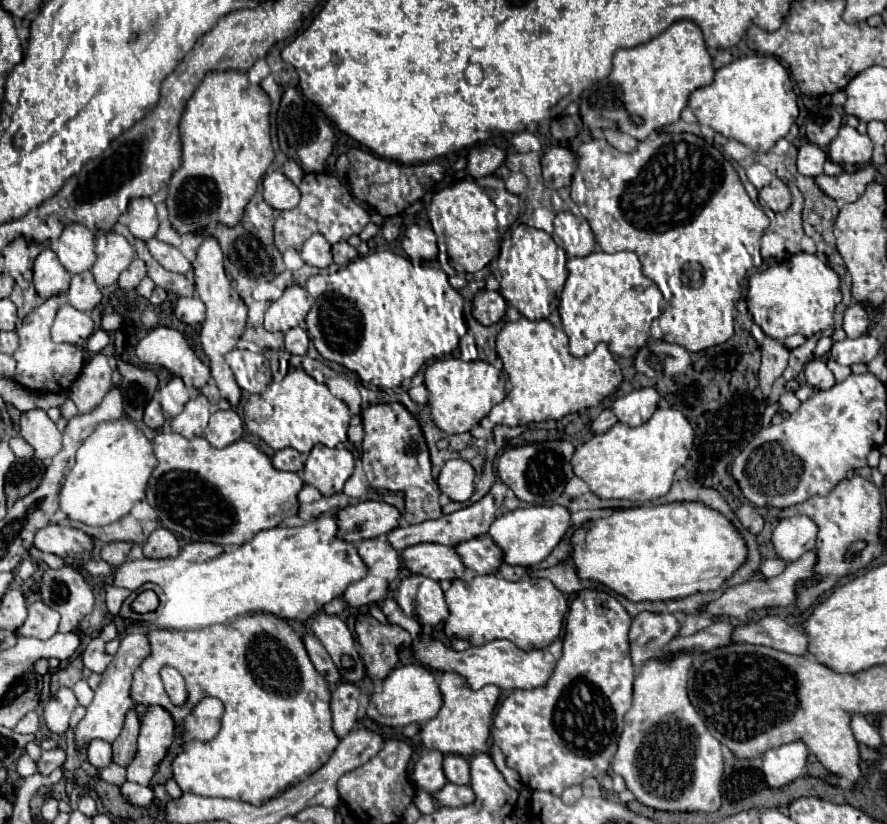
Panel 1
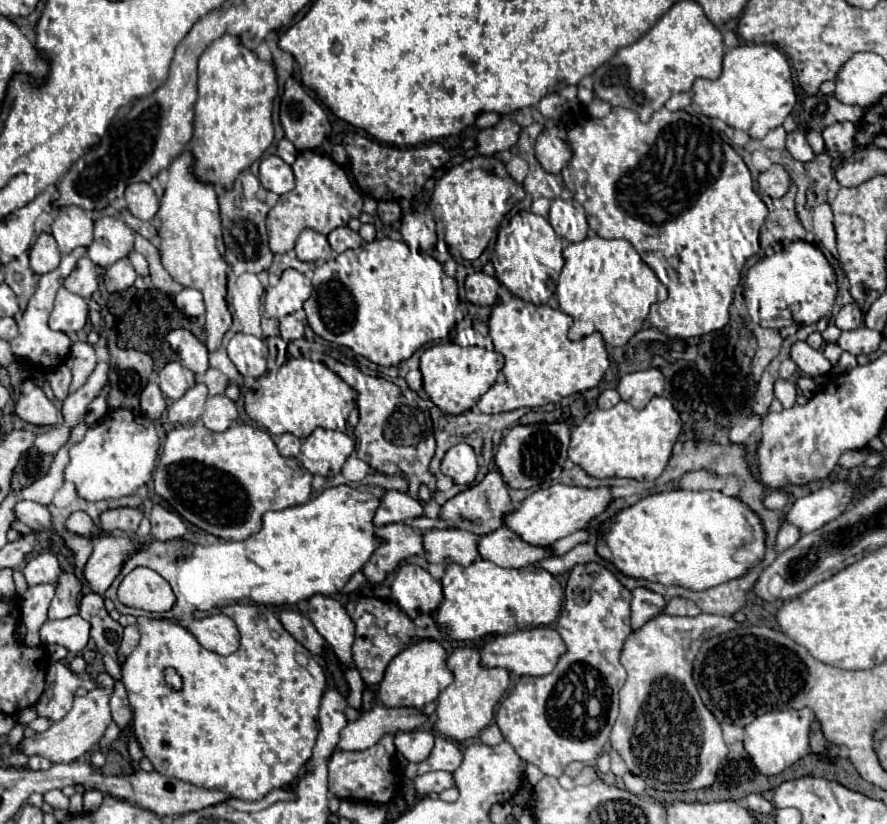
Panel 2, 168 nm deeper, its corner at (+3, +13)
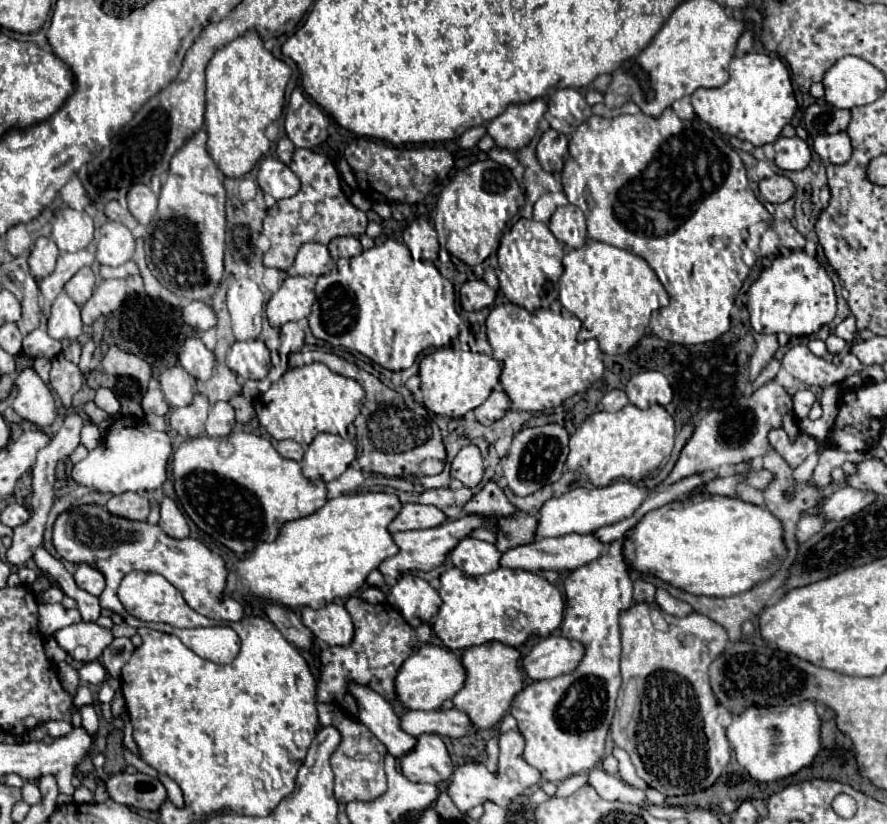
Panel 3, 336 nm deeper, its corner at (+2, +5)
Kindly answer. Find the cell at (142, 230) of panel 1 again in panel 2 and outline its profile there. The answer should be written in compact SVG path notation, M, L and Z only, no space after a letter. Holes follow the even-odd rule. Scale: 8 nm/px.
M148 183L129 184L126 187L126 203L128 203L128 211L142 221L150 221L160 207L158 197Z

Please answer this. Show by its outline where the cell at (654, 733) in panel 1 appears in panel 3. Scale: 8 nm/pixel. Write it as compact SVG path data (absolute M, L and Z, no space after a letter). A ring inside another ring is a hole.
M635 603L619 615L623 643L623 683L617 697L615 719L611 723L611 737L617 747L629 753L637 775L645 779L649 787L671 797L705 791L717 781L723 767L729 763L729 741L725 737L725 729L717 721L719 703L709 683L709 665L723 653L727 633L723 631L723 627L699 613L691 613L687 617L673 617L667 613L661 615L667 621L665 631L653 627L647 603Z

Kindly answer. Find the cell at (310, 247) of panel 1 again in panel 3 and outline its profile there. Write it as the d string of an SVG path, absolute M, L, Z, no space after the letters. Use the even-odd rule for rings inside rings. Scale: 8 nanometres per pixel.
M305 243L295 259L295 273L297 275L325 275L333 267L333 259L325 245L321 243Z

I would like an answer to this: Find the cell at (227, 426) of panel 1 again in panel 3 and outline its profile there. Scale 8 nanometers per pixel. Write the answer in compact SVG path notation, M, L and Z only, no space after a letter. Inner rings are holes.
M217 401L215 405L211 405L205 427L209 437L227 437L235 427L233 407L227 401Z

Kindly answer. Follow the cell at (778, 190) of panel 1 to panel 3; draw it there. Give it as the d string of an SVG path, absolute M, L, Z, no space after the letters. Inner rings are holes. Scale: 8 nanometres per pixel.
M773 175L769 179L759 181L759 193L765 201L769 201L773 205L775 203L785 203L795 193L795 185L785 175Z

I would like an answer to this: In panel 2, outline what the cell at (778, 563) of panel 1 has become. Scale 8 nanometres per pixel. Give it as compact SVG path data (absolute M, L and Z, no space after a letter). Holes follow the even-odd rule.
M784 523L782 525L782 529L778 531L778 535L776 535L776 553L782 553L782 551L786 551L788 547L792 547L796 541L800 539L800 531L796 529L796 527L792 527L792 525L788 525L788 523Z

